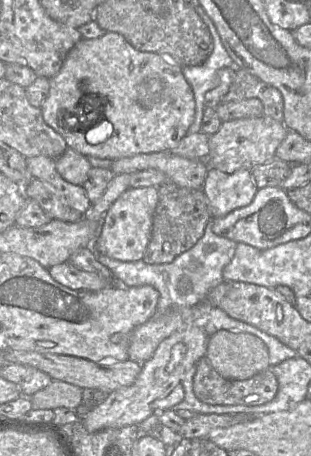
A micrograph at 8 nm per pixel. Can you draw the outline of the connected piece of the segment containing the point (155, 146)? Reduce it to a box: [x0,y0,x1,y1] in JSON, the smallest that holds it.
[40,32,195,161]

